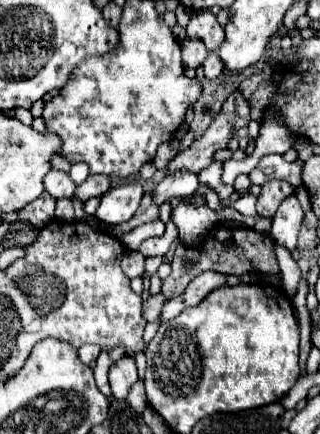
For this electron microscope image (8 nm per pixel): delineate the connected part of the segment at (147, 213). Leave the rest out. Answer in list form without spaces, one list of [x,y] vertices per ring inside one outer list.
[[[151,190],[151,192],[145,192],[137,214],[125,224],[125,228],[129,232],[129,230],[133,230],[133,228],[137,228],[137,226],[141,226],[145,222],[153,222],[157,218],[159,218],[159,206],[153,202],[153,190]]]

